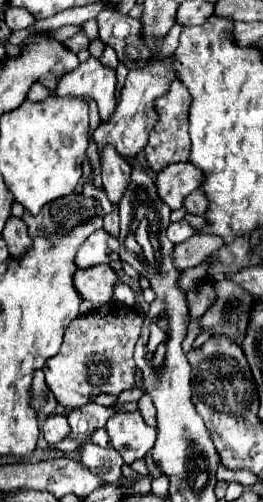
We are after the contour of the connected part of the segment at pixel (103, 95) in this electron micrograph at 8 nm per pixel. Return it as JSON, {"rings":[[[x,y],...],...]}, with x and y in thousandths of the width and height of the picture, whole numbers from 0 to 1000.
{"rings":[[[365,114],[304,125],[297,137],[266,141],[251,153],[228,157],[213,189],[221,193],[312,193],[342,189],[365,197],[380,217],[380,241],[403,241],[433,213],[441,213],[441,137],[388,129]]]}

